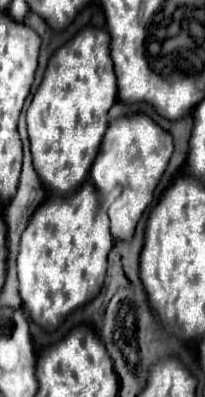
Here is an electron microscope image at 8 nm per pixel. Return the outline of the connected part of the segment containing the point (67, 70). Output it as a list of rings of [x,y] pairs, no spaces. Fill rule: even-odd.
[[[93,26],[85,28],[51,56],[43,82],[27,110],[33,166],[49,190],[71,194],[89,178],[89,168],[107,130],[107,116],[115,100],[117,84],[111,64],[109,36]]]

